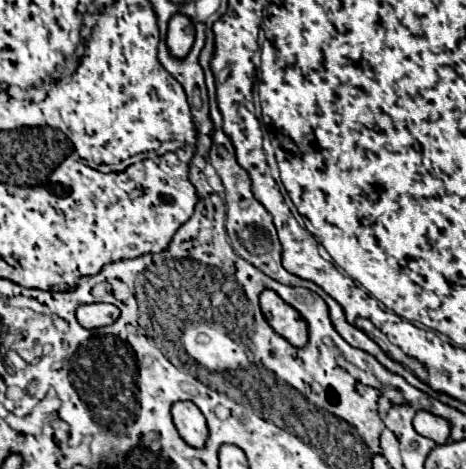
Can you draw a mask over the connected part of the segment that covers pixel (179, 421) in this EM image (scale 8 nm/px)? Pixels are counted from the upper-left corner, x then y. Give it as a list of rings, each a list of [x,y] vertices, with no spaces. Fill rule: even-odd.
[[[176,402],[172,406],[172,418],[174,418],[174,424],[176,424],[180,436],[190,446],[196,446],[196,448],[204,446],[204,442],[208,438],[206,418],[194,402]]]

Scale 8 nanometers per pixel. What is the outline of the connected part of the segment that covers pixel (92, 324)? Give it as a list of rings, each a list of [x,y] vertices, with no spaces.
[[[82,304],[76,310],[76,318],[84,328],[102,328],[112,324],[120,316],[120,310],[112,304]]]

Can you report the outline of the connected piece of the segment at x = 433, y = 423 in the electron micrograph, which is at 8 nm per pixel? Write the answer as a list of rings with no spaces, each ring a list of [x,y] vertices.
[[[418,410],[414,416],[414,430],[430,440],[434,440],[436,444],[444,444],[450,438],[450,426],[444,418],[426,412],[426,410]]]

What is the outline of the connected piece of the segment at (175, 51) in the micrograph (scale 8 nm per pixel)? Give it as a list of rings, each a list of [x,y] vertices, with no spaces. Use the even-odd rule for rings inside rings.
[[[174,14],[170,24],[168,24],[168,36],[166,36],[166,44],[172,56],[176,58],[184,58],[192,44],[194,44],[194,24],[188,16],[184,14]]]

